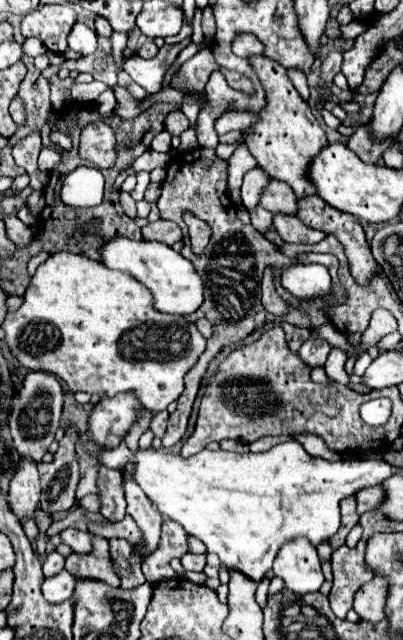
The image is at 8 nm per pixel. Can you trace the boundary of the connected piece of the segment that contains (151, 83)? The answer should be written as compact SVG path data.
M183 39L175 45L163 45L153 59L143 59L137 53L125 59L125 71L131 75L135 83L139 83L147 93L159 93L163 75L167 67L175 61L175 57L191 43L191 39Z

